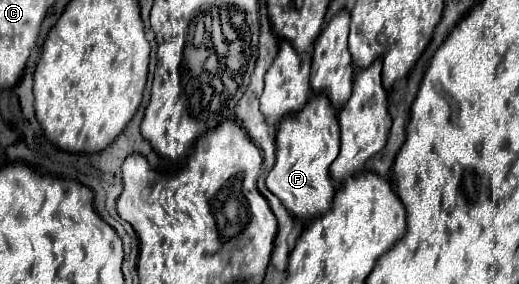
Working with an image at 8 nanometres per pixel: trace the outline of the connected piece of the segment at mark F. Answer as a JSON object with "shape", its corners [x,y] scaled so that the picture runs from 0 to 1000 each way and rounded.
{"shape":[[[605,335],[590,377],[578,391],[578,405],[559,405],[559,419],[547,419],[547,433],[536,440],[532,468],[532,574],[524,602],[513,623],[513,658],[543,708],[543,722],[578,778],[609,771],[613,757],[624,757],[636,743],[636,701],[644,701],[644,644],[636,630],[636,581],[651,553],[655,532],[655,454],[647,391],[640,384],[628,335]]]}

